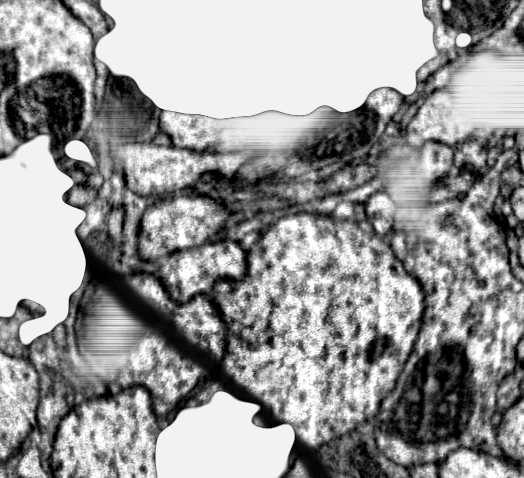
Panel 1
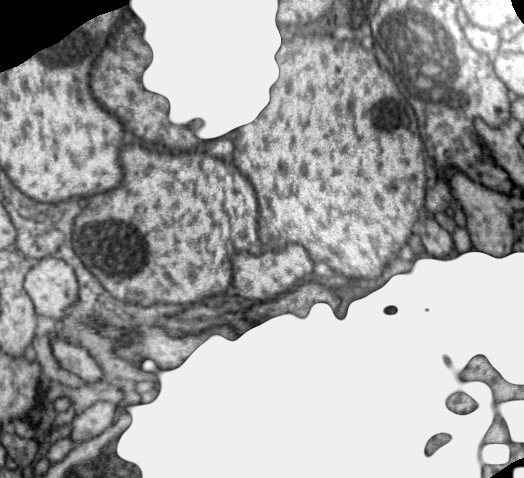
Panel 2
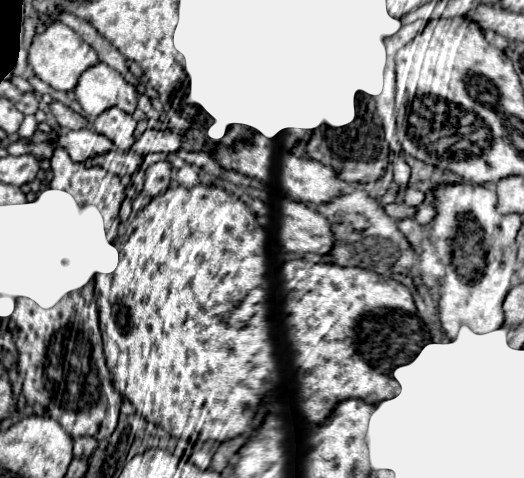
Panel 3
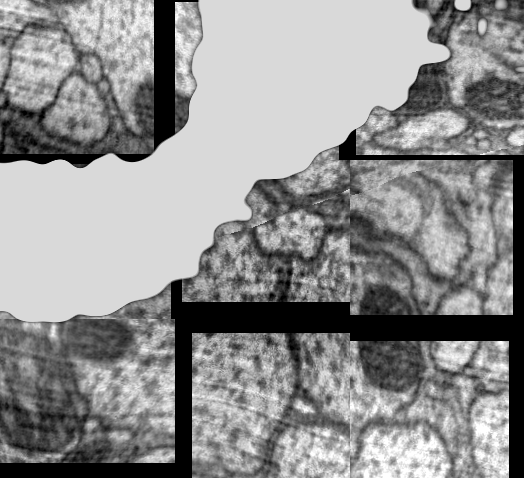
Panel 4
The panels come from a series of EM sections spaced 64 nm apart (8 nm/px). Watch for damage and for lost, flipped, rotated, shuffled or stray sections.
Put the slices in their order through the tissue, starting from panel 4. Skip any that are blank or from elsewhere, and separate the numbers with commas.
4, 2, 1, 3

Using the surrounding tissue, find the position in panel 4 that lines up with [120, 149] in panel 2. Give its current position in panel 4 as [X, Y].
[354, 460]

